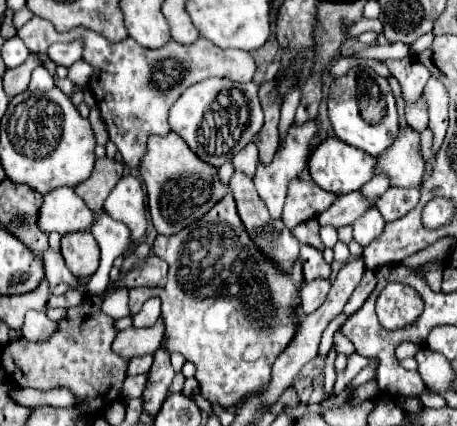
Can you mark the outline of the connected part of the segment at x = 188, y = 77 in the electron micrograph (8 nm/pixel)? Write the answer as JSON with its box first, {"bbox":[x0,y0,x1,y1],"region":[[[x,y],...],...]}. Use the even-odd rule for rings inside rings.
{"bbox":[18,16,256,168],"region":[[[36,16],[18,30],[18,36],[28,46],[30,52],[46,52],[48,46],[54,42],[72,42],[72,40],[84,42],[82,60],[86,60],[94,68],[88,88],[96,98],[110,140],[118,146],[122,162],[130,168],[140,166],[142,150],[146,150],[150,134],[166,136],[170,132],[168,110],[188,86],[212,76],[228,78],[232,82],[250,82],[256,70],[256,64],[248,52],[222,50],[206,38],[198,38],[198,42],[194,42],[192,46],[182,46],[170,40],[162,48],[148,50],[138,46],[132,38],[114,44],[104,36],[86,28],[74,28],[70,32],[60,34],[54,30],[50,22]]]}

